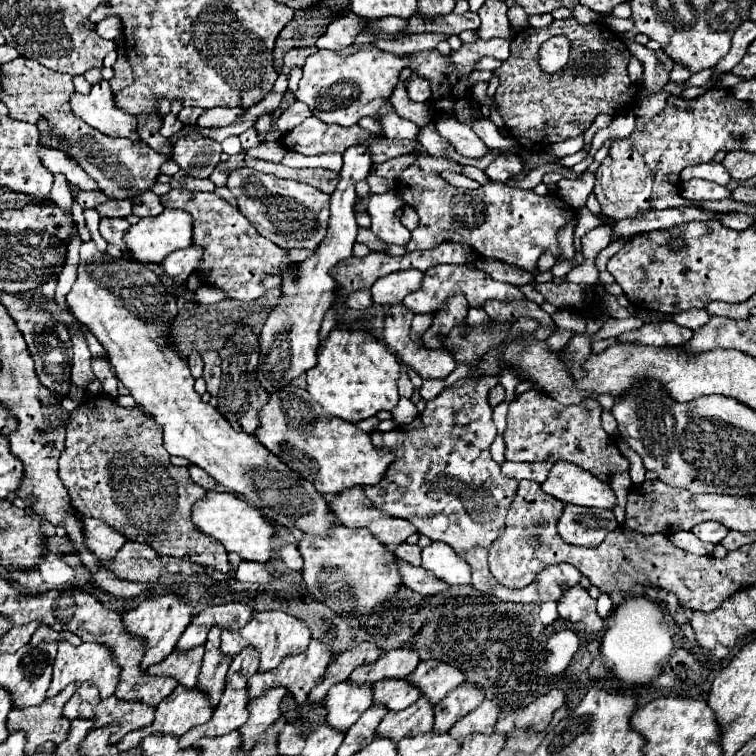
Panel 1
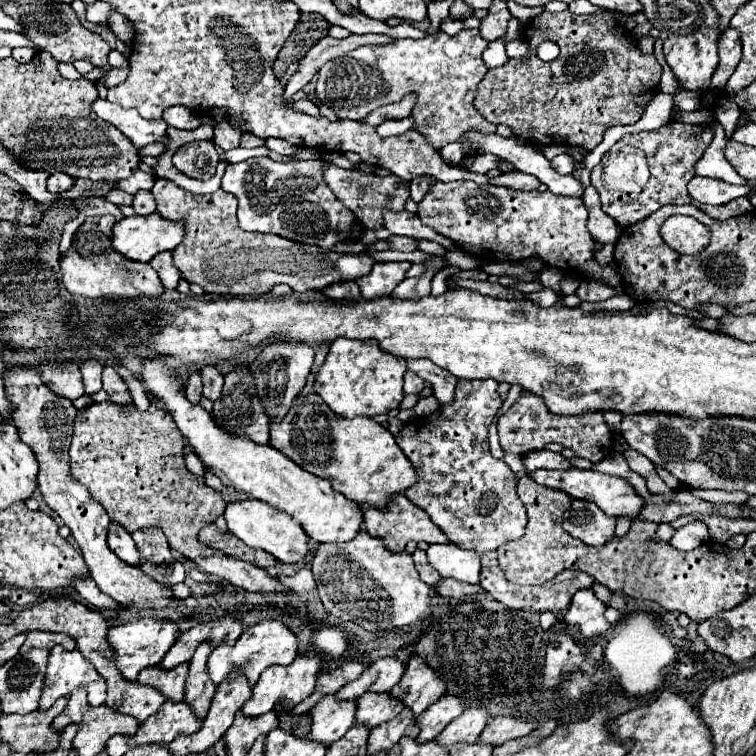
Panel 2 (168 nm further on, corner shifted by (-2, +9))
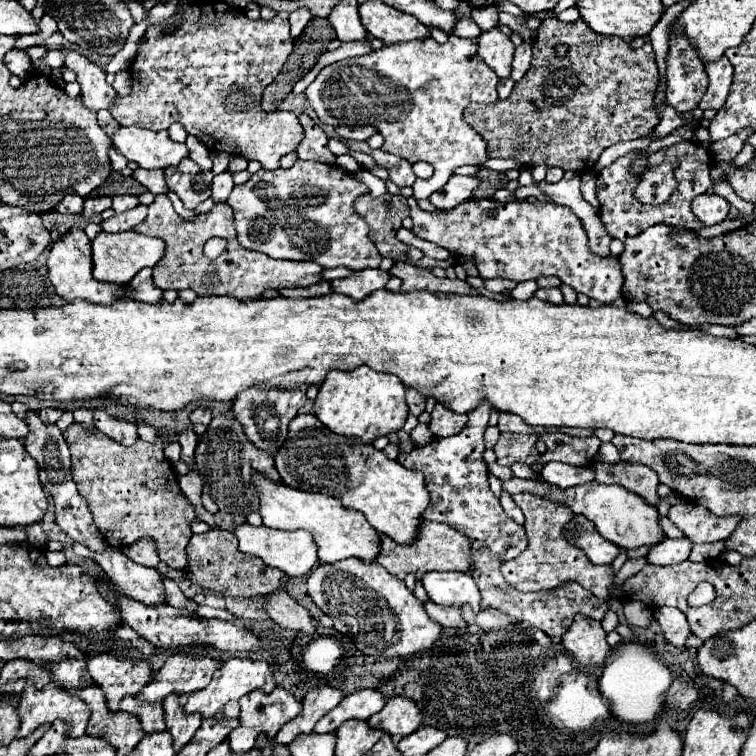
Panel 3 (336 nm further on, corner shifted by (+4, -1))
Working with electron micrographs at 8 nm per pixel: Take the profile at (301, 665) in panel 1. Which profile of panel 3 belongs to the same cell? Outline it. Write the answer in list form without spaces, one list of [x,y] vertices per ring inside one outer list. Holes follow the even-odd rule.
[[[280,685],[272,693],[264,693],[260,689],[252,691],[252,693],[244,695],[238,703],[240,703],[240,727],[234,729],[228,735],[234,751],[252,749],[254,743],[256,743],[256,737],[260,733],[266,733],[268,737],[274,737],[284,723],[288,723],[290,719],[294,719],[302,711],[302,701],[298,701],[290,691],[284,691]]]

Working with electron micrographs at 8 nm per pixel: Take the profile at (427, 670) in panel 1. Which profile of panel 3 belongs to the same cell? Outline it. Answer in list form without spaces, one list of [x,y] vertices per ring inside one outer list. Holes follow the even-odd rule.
[[[392,697],[386,701],[382,711],[368,719],[368,723],[370,727],[390,733],[394,743],[398,743],[422,725],[422,709],[410,697]]]

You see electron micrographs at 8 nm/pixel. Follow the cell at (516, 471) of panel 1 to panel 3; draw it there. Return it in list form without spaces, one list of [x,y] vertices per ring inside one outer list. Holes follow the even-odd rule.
[[[550,461],[544,465],[540,477],[556,487],[574,487],[574,485],[582,485],[582,483],[590,483],[594,479],[594,473],[590,467],[574,467],[574,465],[566,465],[566,463],[558,463],[558,461]]]

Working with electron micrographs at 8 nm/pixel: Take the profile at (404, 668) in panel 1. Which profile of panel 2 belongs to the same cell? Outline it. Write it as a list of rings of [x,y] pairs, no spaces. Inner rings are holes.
[[[384,657],[384,659],[378,659],[378,661],[374,661],[372,665],[368,665],[366,669],[364,669],[364,673],[356,679],[356,681],[350,681],[348,685],[344,685],[342,689],[340,689],[340,693],[336,693],[334,697],[338,699],[338,701],[356,701],[360,695],[364,695],[364,693],[388,693],[398,681],[400,681],[400,677],[404,675],[404,665],[396,659],[396,657]]]

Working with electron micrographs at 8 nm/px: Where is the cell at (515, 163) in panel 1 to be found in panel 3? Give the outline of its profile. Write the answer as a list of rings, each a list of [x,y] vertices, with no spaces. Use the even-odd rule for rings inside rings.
[[[452,175],[450,181],[436,193],[430,195],[430,203],[436,209],[452,209],[464,199],[472,197],[472,191],[480,185],[480,177],[464,177],[464,175]]]

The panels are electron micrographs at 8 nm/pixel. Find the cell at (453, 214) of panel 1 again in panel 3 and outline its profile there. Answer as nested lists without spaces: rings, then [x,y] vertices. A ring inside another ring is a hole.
[[[410,197],[410,217],[414,221],[414,233],[420,239],[432,241],[444,249],[448,249],[452,255],[472,257],[482,279],[512,279],[512,281],[526,281],[526,279],[538,279],[542,275],[554,275],[562,283],[570,285],[576,293],[586,293],[590,299],[596,299],[600,303],[612,303],[620,297],[620,287],[624,283],[618,257],[610,255],[608,259],[598,259],[590,255],[588,249],[588,237],[584,231],[584,225],[580,219],[568,209],[554,203],[528,203],[528,201],[510,201],[510,203],[498,203],[494,199],[468,199],[460,203],[458,207],[450,211],[422,211],[416,201]]]

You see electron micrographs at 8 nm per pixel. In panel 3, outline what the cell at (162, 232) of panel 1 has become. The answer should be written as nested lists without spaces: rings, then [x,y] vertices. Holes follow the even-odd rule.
[[[124,231],[124,233],[98,233],[92,241],[92,259],[94,259],[94,277],[98,281],[110,281],[110,283],[130,283],[130,279],[144,267],[154,267],[162,255],[164,255],[166,243],[158,237],[140,235],[136,231]]]

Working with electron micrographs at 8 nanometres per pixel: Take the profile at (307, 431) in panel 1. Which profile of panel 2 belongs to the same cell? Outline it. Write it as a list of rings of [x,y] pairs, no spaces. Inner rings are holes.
[[[312,393],[310,399],[304,395],[296,397],[294,407],[286,413],[282,423],[270,423],[270,445],[280,453],[284,453],[286,457],[290,457],[296,465],[304,467],[304,471],[328,479],[334,485],[334,489],[338,489],[350,501],[356,501],[358,505],[366,507],[386,509],[394,495],[404,493],[410,485],[418,481],[416,469],[402,453],[402,449],[396,445],[396,439],[388,429],[384,429],[382,425],[378,425],[374,419],[368,417],[356,417],[352,421],[340,417],[316,393]]]

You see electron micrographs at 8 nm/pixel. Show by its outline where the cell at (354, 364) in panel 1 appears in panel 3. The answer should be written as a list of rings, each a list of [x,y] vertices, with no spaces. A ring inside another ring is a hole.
[[[366,365],[354,371],[330,371],[320,385],[314,401],[314,413],[330,431],[356,439],[358,443],[372,443],[376,437],[402,429],[408,417],[404,393],[404,383],[394,375],[378,373]]]

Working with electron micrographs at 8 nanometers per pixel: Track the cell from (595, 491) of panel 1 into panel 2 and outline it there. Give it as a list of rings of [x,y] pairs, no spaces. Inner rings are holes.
[[[536,469],[532,473],[528,473],[538,485],[542,487],[550,487],[550,489],[558,489],[568,493],[574,499],[584,499],[584,501],[592,501],[596,503],[600,509],[604,509],[604,513],[608,517],[628,517],[632,521],[638,519],[640,509],[646,505],[646,501],[636,493],[636,489],[622,477],[612,477],[612,475],[604,475],[598,471],[584,471],[584,469],[566,469],[566,471],[546,471],[546,469]]]

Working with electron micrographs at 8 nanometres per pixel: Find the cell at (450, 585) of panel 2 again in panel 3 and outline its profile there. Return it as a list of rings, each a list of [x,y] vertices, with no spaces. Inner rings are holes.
[[[462,605],[460,607],[466,623],[470,625],[478,625],[480,629],[484,631],[490,631],[490,629],[500,629],[500,627],[506,627],[508,623],[512,623],[512,619],[508,615],[502,615],[500,611],[496,609],[480,609],[480,613],[472,611],[468,605]]]

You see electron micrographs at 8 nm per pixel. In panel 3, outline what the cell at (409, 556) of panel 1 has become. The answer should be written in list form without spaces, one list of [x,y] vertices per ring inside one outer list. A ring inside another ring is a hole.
[[[434,601],[424,603],[424,607],[426,607],[428,615],[430,615],[436,623],[440,623],[442,627],[448,627],[448,629],[452,629],[452,627],[464,629],[464,627],[466,627],[466,621],[462,619],[462,615],[460,615],[460,611],[458,611],[456,607],[438,605],[438,603],[434,603]]]

